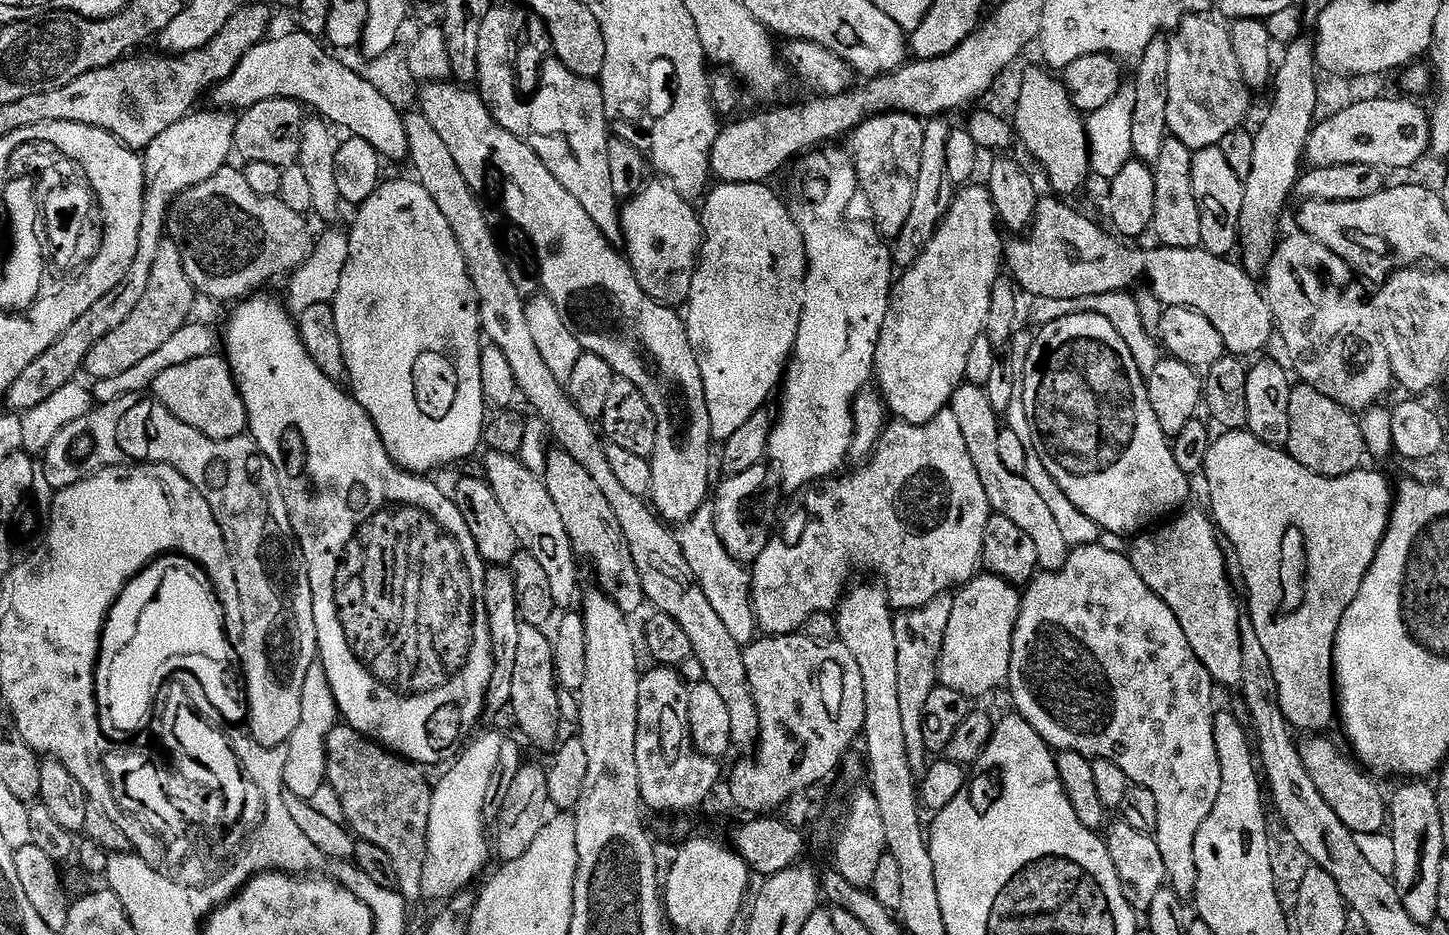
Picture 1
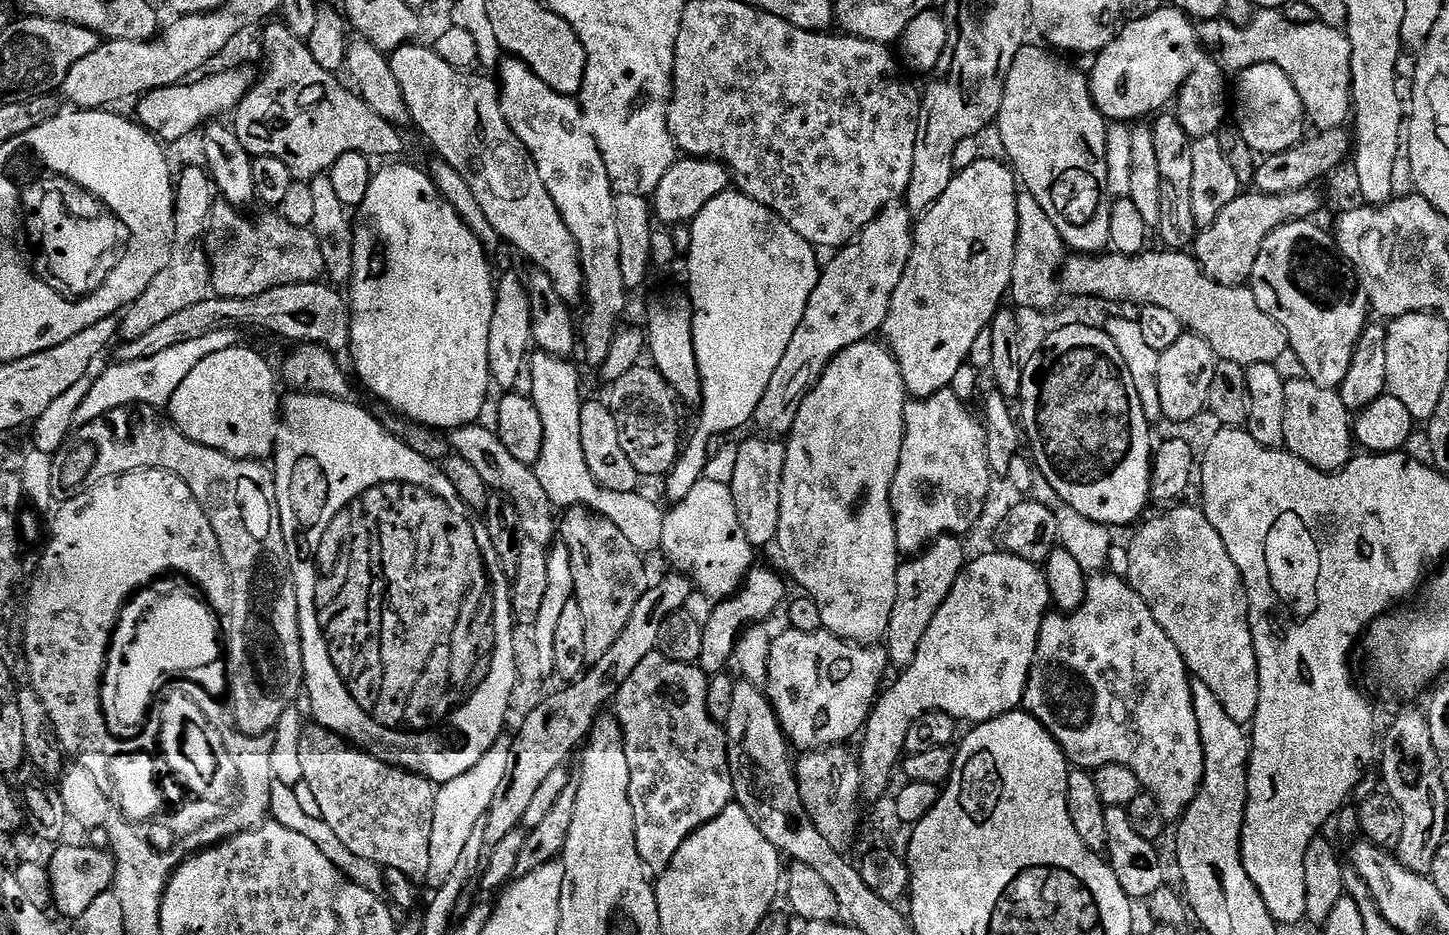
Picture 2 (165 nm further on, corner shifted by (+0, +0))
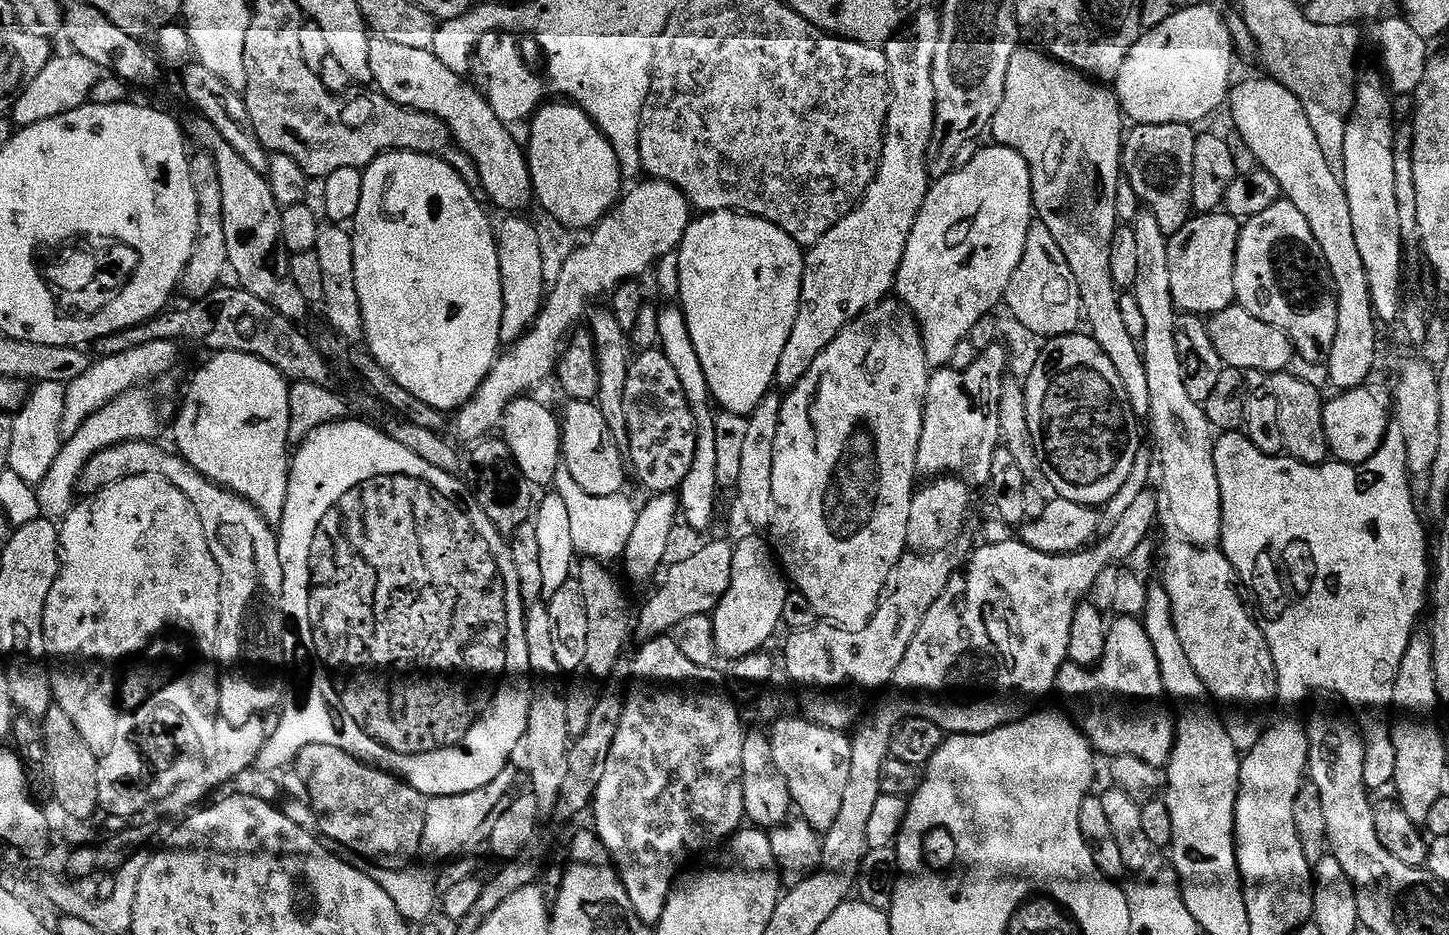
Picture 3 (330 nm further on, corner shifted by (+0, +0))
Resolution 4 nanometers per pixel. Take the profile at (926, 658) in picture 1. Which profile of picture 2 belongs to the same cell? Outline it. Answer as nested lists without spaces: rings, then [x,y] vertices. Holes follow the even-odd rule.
[[[945,534],[923,552],[905,559],[898,570],[898,594],[894,598],[894,610],[890,618],[886,647],[888,659],[897,669],[903,670],[914,662],[934,614],[942,610],[942,602],[954,590],[954,582],[964,573],[966,563],[965,541],[952,534]]]

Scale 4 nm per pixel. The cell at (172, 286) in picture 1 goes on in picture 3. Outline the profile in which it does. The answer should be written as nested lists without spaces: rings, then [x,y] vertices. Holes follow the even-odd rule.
[[[200,150],[189,159],[190,178],[194,182],[194,194],[198,198],[198,238],[196,239],[196,249],[190,258],[190,262],[184,271],[184,279],[182,281],[182,292],[189,296],[189,301],[198,301],[204,296],[208,296],[211,292],[221,287],[224,272],[229,271],[228,251],[226,250],[226,226],[222,218],[222,185],[218,182],[218,166],[214,162],[214,158],[209,152]]]

